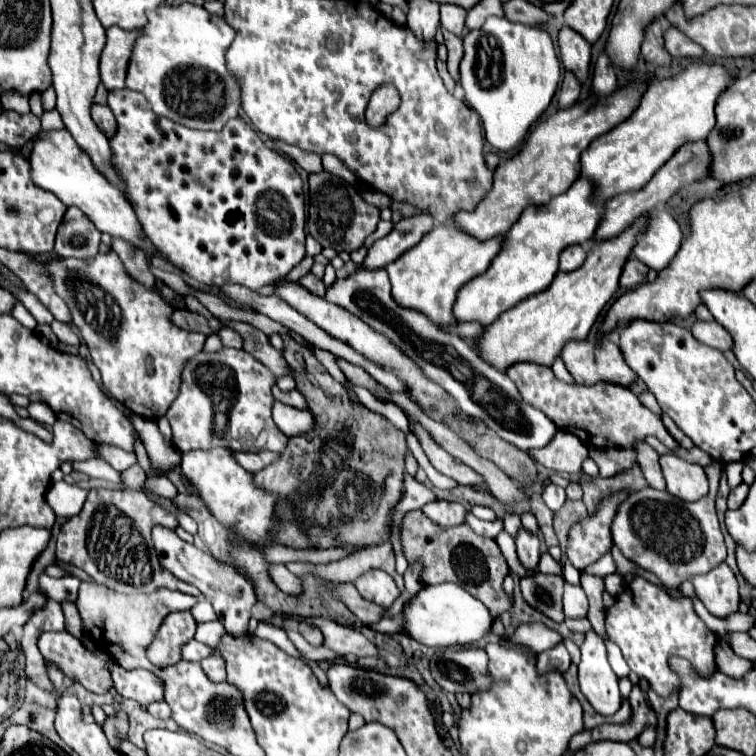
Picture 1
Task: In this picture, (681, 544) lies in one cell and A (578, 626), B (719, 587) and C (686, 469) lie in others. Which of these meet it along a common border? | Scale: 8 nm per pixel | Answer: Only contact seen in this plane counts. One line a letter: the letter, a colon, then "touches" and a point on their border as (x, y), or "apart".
A: apart
B: touches (706, 572)
C: touches (694, 500)

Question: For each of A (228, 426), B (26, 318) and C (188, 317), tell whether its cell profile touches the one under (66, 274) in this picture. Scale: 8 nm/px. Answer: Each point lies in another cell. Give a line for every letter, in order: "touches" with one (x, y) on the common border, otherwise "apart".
A: touches (179, 379)
B: apart
C: touches (184, 328)

